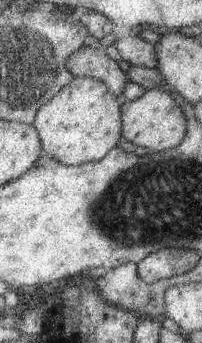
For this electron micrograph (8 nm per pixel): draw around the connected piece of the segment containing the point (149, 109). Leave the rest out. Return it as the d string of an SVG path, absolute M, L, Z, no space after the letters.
M160 88L145 90L141 97L121 102L120 135L134 146L145 147L151 152L160 152L175 147L186 130L186 119L179 106L169 96L169 91Z

